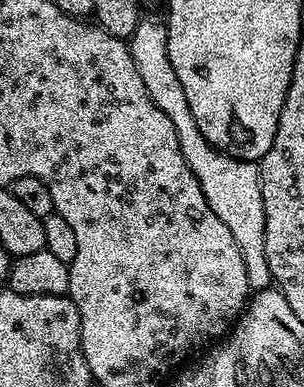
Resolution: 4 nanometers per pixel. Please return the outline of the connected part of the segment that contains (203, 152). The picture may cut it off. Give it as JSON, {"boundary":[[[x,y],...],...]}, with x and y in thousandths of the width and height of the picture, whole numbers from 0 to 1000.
{"boundary":[[[457,49],[441,90],[421,106],[434,160],[447,160],[447,181],[461,181],[461,202],[474,222],[566,305],[566,326],[579,326],[579,357],[592,357],[592,388],[605,398],[605,419],[645,450],[658,470],[658,491],[671,491],[671,512],[684,512],[684,532],[711,550],[711,563],[750,584],[763,615],[776,615],[776,636],[789,636],[789,667],[803,667],[803,698],[816,698],[816,729],[826,747],[859,749],[891,742],[895,726],[882,698],[882,667],[868,659],[868,512],[862,509],[862,450],[852,426],[832,413],[783,413],[701,382],[658,346],[632,295],[618,284],[618,253],[605,253],[605,222],[592,222],[592,202],[579,202],[579,181],[566,181],[566,160],[546,127],[546,65],[530,49]]]}

